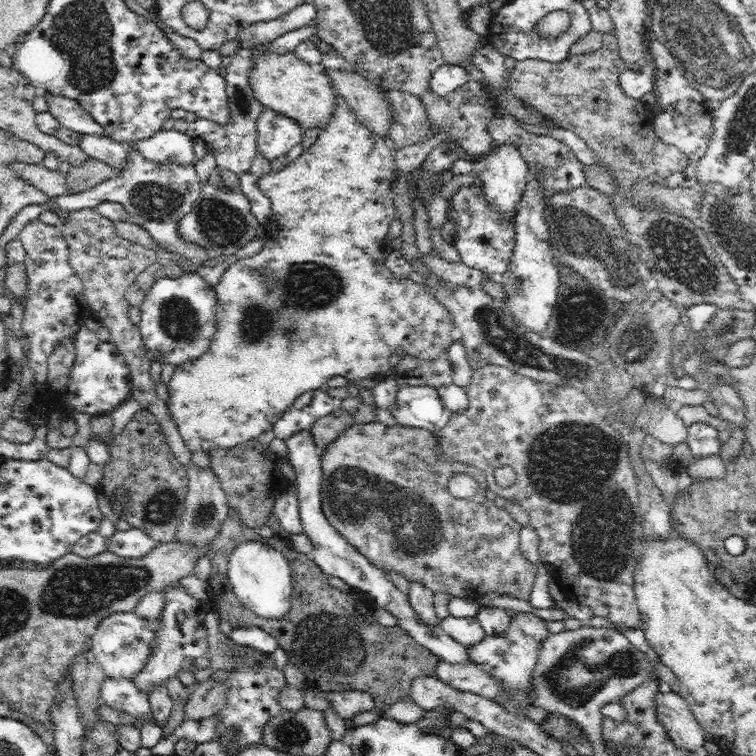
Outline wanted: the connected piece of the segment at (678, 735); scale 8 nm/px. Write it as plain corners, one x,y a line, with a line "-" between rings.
658,692
656,700
656,717
662,721
668,737
679,749
690,752
702,752
706,738
705,729
696,721
692,709
679,693

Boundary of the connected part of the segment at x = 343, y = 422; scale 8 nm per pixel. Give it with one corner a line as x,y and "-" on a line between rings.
342,408
318,418
311,428
311,435
318,446
319,453
332,444
339,436
340,432
353,425
352,414

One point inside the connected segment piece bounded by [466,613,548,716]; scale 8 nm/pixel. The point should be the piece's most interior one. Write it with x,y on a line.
511,657

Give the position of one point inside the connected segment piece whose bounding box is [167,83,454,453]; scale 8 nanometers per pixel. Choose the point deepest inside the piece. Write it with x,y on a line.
317,301

